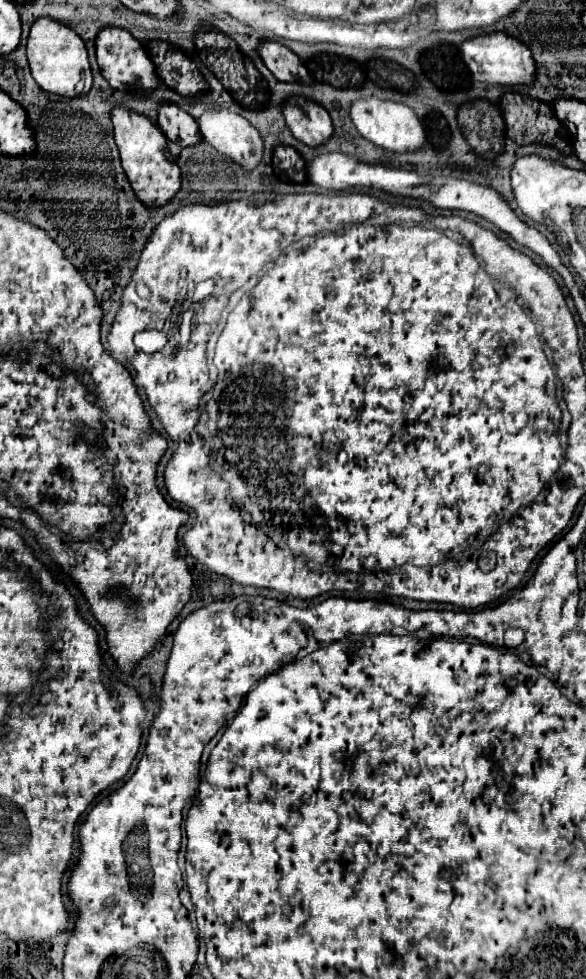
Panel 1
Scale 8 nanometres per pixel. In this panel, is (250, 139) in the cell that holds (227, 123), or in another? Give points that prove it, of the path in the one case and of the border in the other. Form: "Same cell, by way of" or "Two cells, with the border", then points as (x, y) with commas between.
Same cell, by way of (236, 134)

